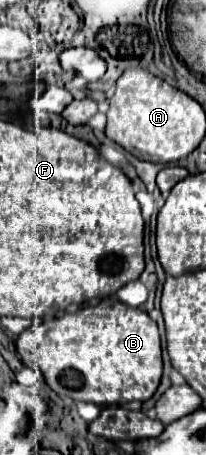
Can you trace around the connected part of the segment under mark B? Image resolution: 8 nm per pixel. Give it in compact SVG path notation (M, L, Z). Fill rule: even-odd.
M106 297L98 305L32 325L16 339L24 365L40 371L52 391L96 405L150 399L162 377L160 333L144 309Z

